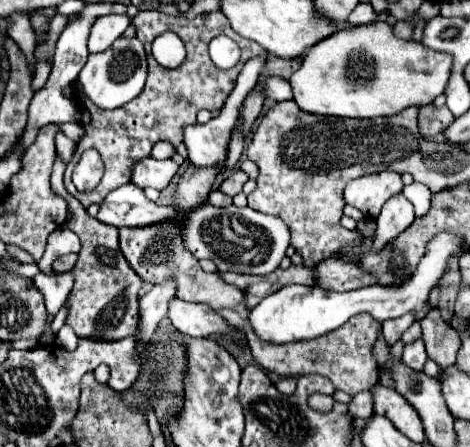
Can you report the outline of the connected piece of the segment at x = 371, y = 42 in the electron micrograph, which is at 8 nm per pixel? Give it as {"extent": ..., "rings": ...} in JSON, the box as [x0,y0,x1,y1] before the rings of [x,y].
{"extent":[290,21,452,119],"rings":[[[374,21],[366,25],[346,27],[334,31],[328,39],[322,39],[306,53],[302,67],[290,77],[294,91],[294,101],[302,111],[316,115],[334,115],[334,117],[356,117],[356,119],[374,119],[398,115],[406,107],[424,107],[438,97],[450,77],[452,57],[446,53],[436,53],[424,47],[420,41],[404,41],[394,35],[394,27],[384,21]]]}

